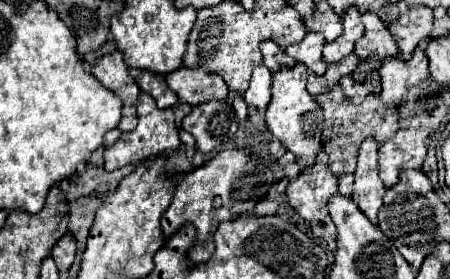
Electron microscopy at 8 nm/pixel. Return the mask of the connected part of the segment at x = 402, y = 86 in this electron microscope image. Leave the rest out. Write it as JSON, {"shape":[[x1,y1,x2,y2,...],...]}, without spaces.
{"shape":[[417,48,409,60,385,58,383,66,379,68,379,74,383,84,383,100,387,104,397,104,411,86,429,78,425,52]]}

